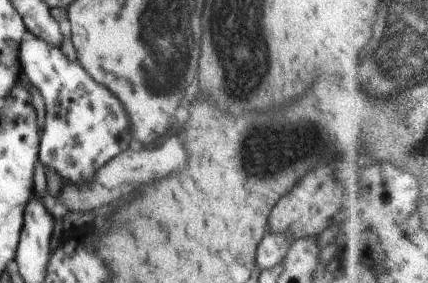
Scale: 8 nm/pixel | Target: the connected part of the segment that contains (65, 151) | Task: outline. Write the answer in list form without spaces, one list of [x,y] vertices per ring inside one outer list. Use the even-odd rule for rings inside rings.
[[[30,35],[20,44],[19,63],[21,72],[40,90],[46,104],[46,125],[40,139],[38,159],[44,169],[58,173],[64,186],[80,185],[86,179],[92,179],[98,167],[108,163],[112,157],[116,157],[130,145],[130,119],[118,97],[114,97],[114,93],[94,81],[77,61],[69,61],[64,53],[61,53],[60,47]]]

